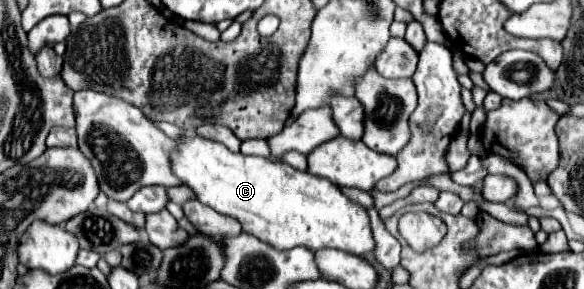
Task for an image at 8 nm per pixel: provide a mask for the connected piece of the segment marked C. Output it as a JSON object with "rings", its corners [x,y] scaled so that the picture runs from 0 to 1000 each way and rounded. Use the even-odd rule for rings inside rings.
{"rings":[[[320,460],[300,481],[300,516],[289,543],[296,599],[334,668],[337,696],[372,737],[409,758],[420,806],[433,806],[471,862],[519,848],[533,869],[580,862],[615,889],[642,869],[628,723],[601,696],[580,640],[570,640],[557,612],[509,592],[461,543],[396,529],[372,488]]]}

